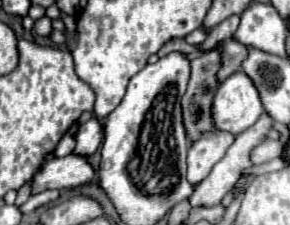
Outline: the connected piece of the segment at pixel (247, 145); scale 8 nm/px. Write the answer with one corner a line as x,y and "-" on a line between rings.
260,116
260,120
236,136
236,142
228,148
226,156
212,168
208,178
204,178
190,196
192,206
216,206
220,200
234,188
234,184
240,180
240,174
244,168
252,166
250,152
256,148
268,130
272,128
272,120
268,116

